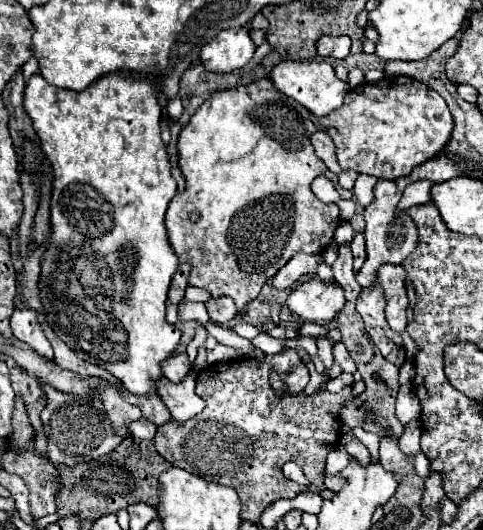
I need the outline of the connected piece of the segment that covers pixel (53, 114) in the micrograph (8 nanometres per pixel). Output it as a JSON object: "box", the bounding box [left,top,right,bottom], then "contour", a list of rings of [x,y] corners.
{"box":[24,71,180,395],"contour":[[[112,71],[108,75],[102,75],[92,85],[86,87],[86,91],[68,91],[58,89],[44,81],[40,73],[34,73],[26,85],[24,91],[24,109],[32,117],[32,125],[40,137],[40,147],[46,159],[52,163],[54,169],[54,187],[52,187],[52,235],[48,241],[48,247],[42,255],[42,273],[40,273],[40,289],[42,289],[42,303],[48,313],[48,323],[52,325],[54,333],[70,347],[74,349],[82,359],[104,367],[110,371],[122,385],[138,395],[158,395],[156,381],[164,377],[160,363],[166,361],[170,355],[174,355],[178,343],[180,343],[180,329],[166,321],[166,297],[170,279],[178,267],[178,257],[174,257],[174,249],[170,249],[170,241],[166,239],[166,209],[170,201],[176,195],[176,181],[170,175],[170,161],[166,145],[160,139],[160,105],[156,97],[156,89],[148,77],[142,75],[128,75],[124,71]]]}

